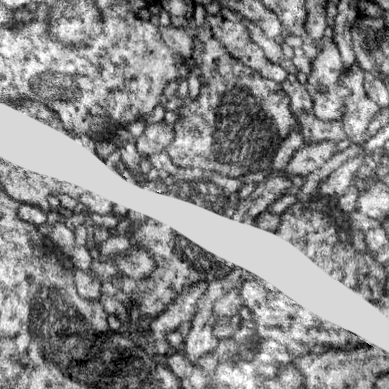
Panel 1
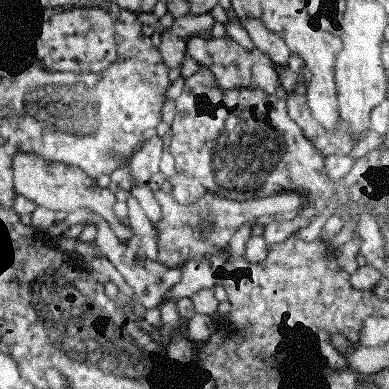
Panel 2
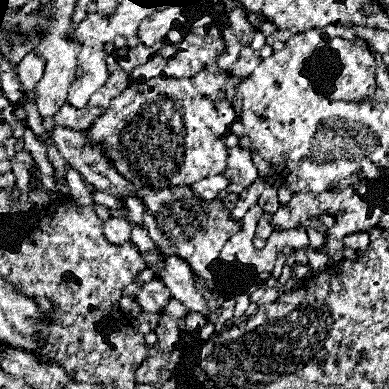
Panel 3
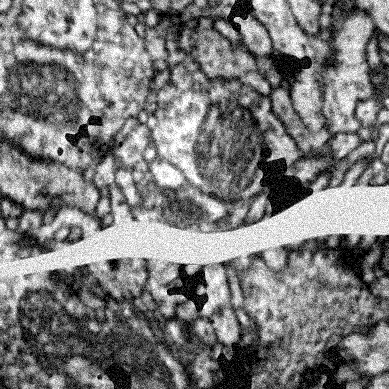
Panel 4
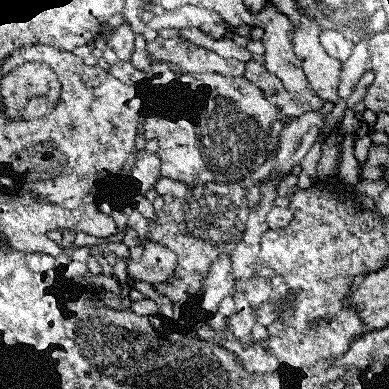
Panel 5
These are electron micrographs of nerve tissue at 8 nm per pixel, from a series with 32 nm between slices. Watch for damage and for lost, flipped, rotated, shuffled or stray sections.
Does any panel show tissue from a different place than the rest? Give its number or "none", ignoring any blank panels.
none

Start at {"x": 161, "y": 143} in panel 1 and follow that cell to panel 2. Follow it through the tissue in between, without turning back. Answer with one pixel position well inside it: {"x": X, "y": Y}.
{"x": 147, "y": 162}

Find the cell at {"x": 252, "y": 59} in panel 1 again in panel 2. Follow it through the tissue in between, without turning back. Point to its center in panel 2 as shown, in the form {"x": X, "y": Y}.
{"x": 231, "y": 66}

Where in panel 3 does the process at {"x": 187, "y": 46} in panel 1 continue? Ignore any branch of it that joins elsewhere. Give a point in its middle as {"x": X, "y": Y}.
{"x": 249, "y": 57}

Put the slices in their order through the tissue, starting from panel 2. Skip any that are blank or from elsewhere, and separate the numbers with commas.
2, 4, 3, 5, 1

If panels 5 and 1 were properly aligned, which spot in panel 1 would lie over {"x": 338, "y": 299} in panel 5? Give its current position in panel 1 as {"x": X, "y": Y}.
{"x": 295, "y": 358}

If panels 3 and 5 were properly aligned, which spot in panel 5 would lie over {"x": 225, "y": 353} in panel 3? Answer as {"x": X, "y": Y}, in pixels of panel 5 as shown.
{"x": 186, "y": 356}

